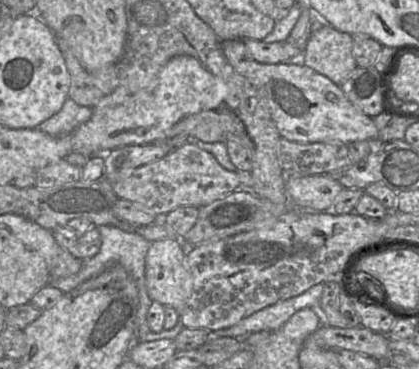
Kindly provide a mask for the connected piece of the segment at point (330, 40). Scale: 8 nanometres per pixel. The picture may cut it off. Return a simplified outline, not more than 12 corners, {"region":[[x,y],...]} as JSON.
{"region":[[315,26],[301,62],[341,86],[357,67],[352,35]]}

